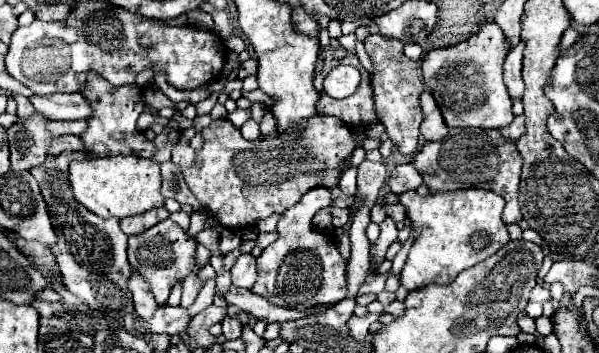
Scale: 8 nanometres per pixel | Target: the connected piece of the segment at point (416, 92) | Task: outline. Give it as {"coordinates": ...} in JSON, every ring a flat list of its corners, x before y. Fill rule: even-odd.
{"coordinates":[[370,33,364,41,366,53,372,59,374,73,372,73,372,87,374,87,374,99,376,99,376,113,380,117,380,123,386,127,388,137,398,145,402,155,410,155,418,147,420,137,420,121,422,111,418,97,424,91,424,81,420,77,420,63,412,61,404,55,404,45,394,39,386,39,378,33]]}

